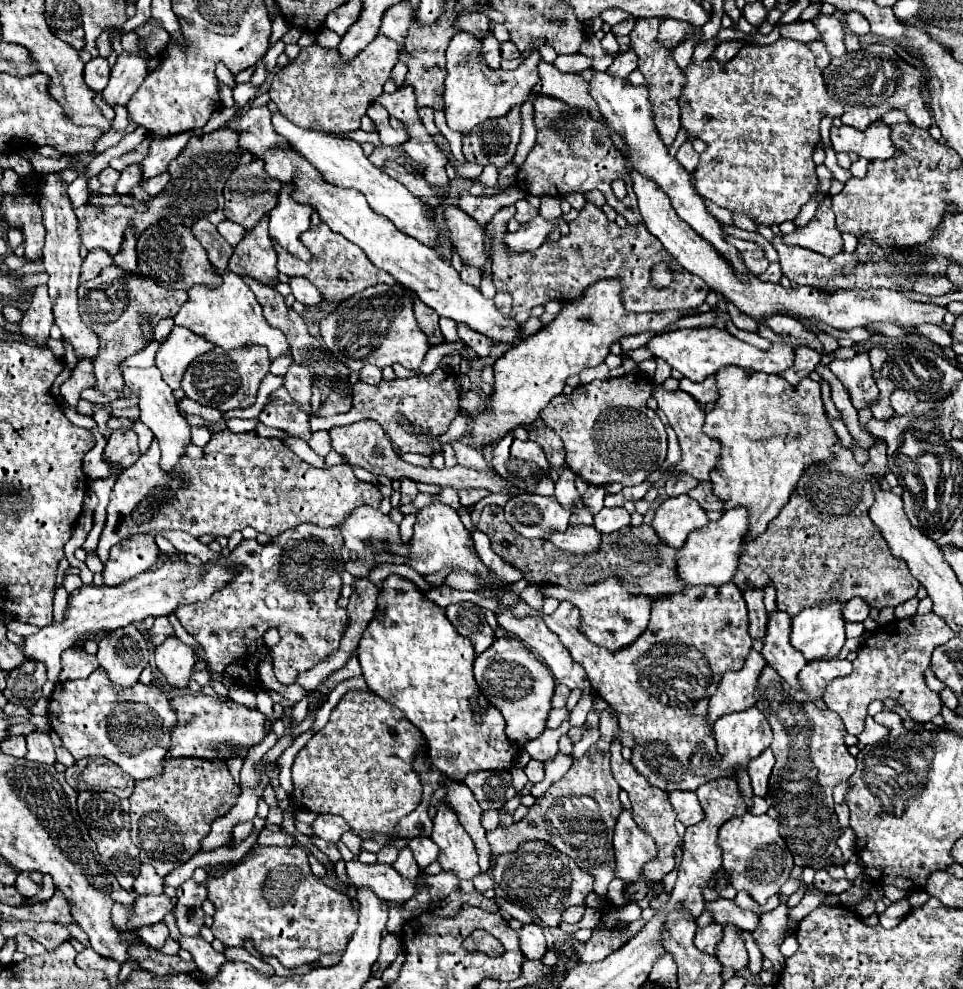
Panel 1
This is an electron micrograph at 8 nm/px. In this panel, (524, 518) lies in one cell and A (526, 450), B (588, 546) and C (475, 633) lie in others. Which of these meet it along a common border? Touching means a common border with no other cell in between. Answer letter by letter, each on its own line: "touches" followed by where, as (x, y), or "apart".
A: touches (539, 494)
B: touches (560, 530)
C: apart

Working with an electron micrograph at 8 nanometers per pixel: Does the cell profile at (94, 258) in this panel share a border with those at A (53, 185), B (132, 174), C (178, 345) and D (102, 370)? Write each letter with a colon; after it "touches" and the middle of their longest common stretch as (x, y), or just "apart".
A: touches (79, 271)
B: apart
C: apart
D: touches (98, 274)

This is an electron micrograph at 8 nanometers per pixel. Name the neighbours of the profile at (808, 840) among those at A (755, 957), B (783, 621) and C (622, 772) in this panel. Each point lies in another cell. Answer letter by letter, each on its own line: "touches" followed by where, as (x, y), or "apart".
A: apart
B: touches (786, 681)
C: apart

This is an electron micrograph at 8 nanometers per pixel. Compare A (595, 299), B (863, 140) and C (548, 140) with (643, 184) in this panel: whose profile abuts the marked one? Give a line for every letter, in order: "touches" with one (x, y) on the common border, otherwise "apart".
A: apart
B: apart
C: touches (635, 195)

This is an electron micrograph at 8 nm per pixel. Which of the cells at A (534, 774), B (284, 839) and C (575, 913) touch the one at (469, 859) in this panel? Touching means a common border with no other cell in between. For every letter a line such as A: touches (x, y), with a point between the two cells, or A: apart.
A: apart
B: apart
C: apart

